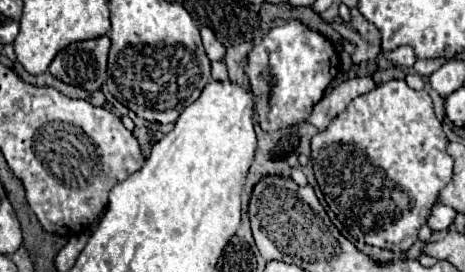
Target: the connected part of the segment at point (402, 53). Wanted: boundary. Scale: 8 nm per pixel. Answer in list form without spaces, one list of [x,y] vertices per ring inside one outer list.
[[[399,46],[399,48],[391,50],[391,52],[383,50],[381,54],[383,54],[387,60],[391,60],[393,64],[403,66],[403,68],[411,68],[411,66],[415,64],[415,52],[413,52],[409,46]]]

